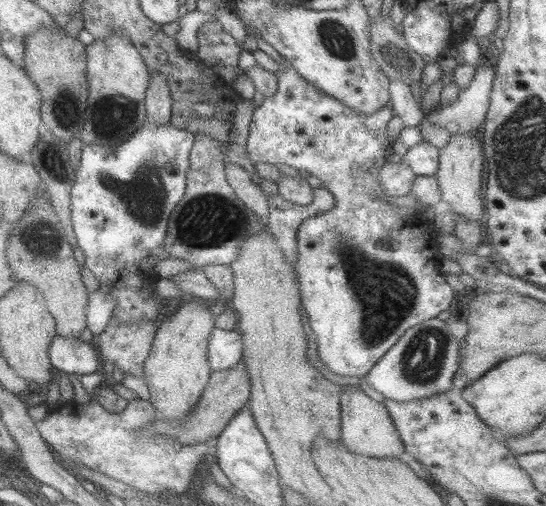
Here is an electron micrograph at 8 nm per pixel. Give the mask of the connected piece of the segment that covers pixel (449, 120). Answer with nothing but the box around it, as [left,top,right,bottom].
[424,55,496,134]

